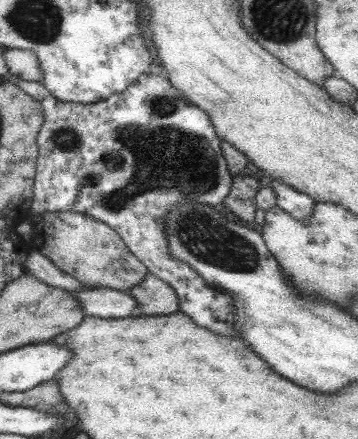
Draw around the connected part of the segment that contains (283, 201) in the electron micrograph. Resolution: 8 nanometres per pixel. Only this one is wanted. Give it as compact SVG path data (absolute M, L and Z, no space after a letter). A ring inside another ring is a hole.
M259 174L259 178L265 185L271 186L275 190L277 206L286 210L291 217L297 218L299 221L309 221L316 203L313 198L289 187L289 185L285 185L285 183L279 183L277 179L266 180L262 178L262 174Z

